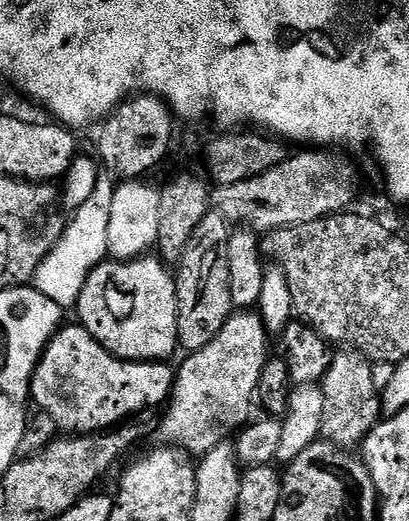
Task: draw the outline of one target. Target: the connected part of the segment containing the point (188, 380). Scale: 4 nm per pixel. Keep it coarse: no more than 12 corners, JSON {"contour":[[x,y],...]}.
{"contour":[[256,310],[176,368],[162,440],[202,457],[250,422],[271,357]]}

